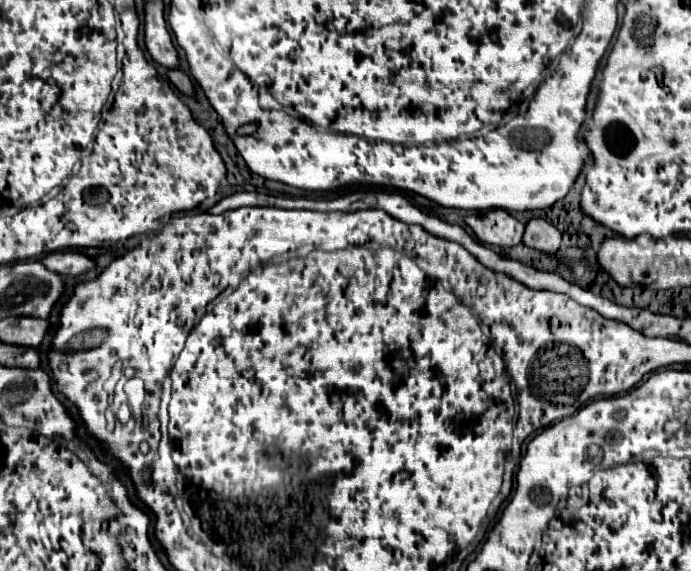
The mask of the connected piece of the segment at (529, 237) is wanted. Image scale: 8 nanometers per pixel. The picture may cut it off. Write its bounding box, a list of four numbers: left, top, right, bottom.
[523,219,561,253]

